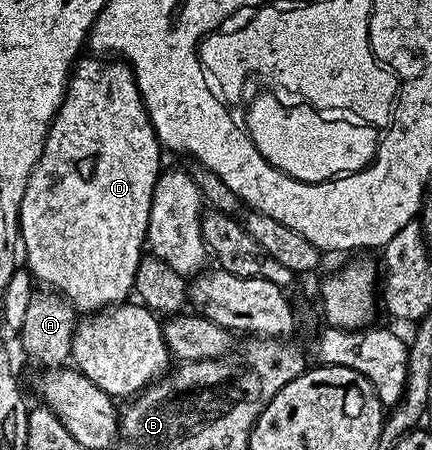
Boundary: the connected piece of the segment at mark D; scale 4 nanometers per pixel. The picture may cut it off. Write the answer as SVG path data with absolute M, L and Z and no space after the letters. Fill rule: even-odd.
M115 57L90 58L80 58L72 70L71 78L67 80L67 91L63 95L63 103L59 106L55 120L52 121L49 133L45 137L45 149L29 177L29 185L25 185L25 197L21 201L21 217L19 218L19 232L23 238L21 255L25 260L26 270L31 272L32 280L36 284L44 283L47 286L44 288L62 295L79 313L94 313L104 308L114 307L122 304L132 294L137 267L140 259L145 255L149 213L153 205L153 189L161 174L161 166L159 167L161 144L147 116L130 63Z

